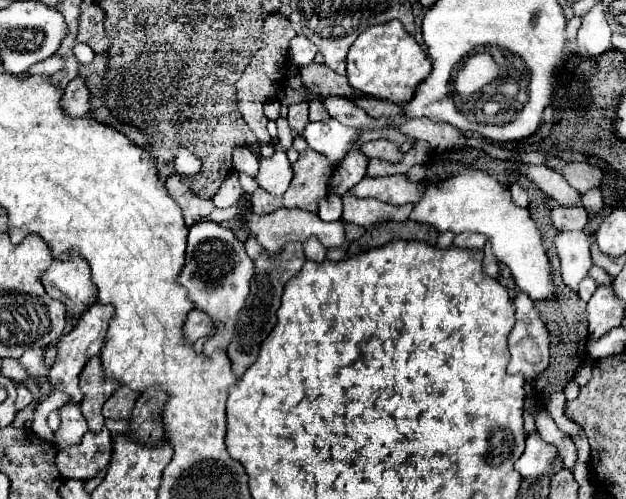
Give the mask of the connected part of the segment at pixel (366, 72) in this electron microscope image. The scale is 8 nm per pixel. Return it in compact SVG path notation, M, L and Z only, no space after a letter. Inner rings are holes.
M394 19L390 23L374 25L358 35L358 39L348 49L346 71L352 89L382 101L402 105L412 101L418 83L432 71L432 63L416 39L404 29L404 25Z

